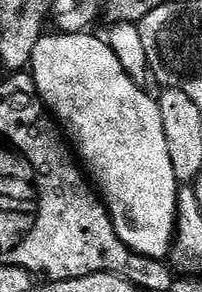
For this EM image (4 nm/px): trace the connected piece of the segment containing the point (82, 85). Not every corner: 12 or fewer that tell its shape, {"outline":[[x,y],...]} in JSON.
{"outline":[[91,32],[40,37],[36,96],[114,231],[167,258],[159,100]]}

